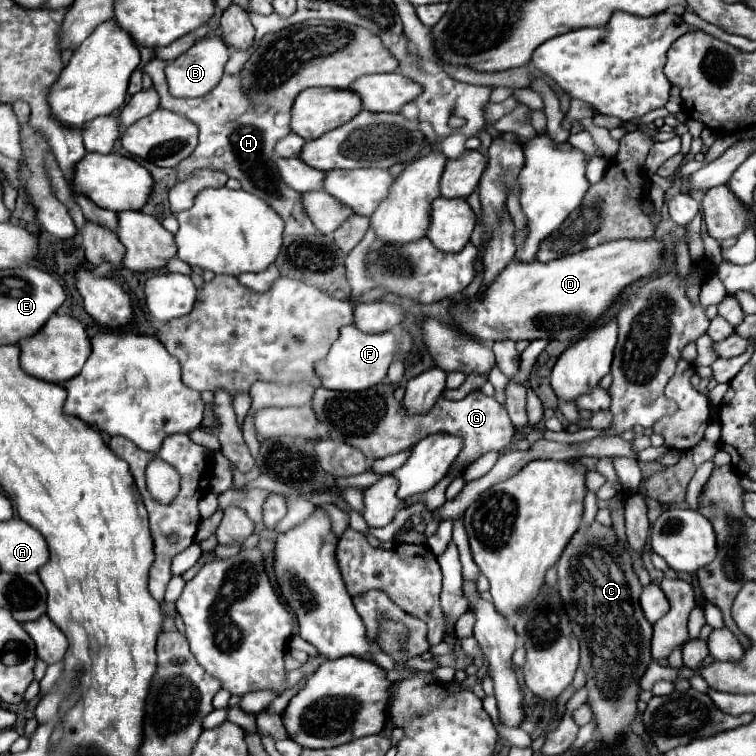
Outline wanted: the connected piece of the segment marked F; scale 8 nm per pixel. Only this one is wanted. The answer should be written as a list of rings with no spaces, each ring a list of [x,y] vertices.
[[[346,325],[340,331],[338,341],[332,345],[326,359],[322,359],[316,365],[316,373],[322,379],[322,385],[326,389],[338,389],[338,391],[364,391],[366,387],[374,387],[384,381],[388,367],[392,363],[392,357],[400,357],[406,361],[406,357],[412,351],[412,335],[406,329],[400,331],[384,331],[384,333],[362,333],[356,325]]]

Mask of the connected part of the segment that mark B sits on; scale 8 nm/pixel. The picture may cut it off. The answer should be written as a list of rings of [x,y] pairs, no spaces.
[[[218,37],[200,39],[198,43],[194,43],[194,47],[190,47],[190,51],[186,51],[184,55],[180,55],[178,59],[174,59],[166,65],[170,95],[174,95],[174,97],[202,97],[202,95],[206,95],[220,81],[228,57],[230,57],[230,49],[226,47],[226,43],[222,39],[218,39]]]

